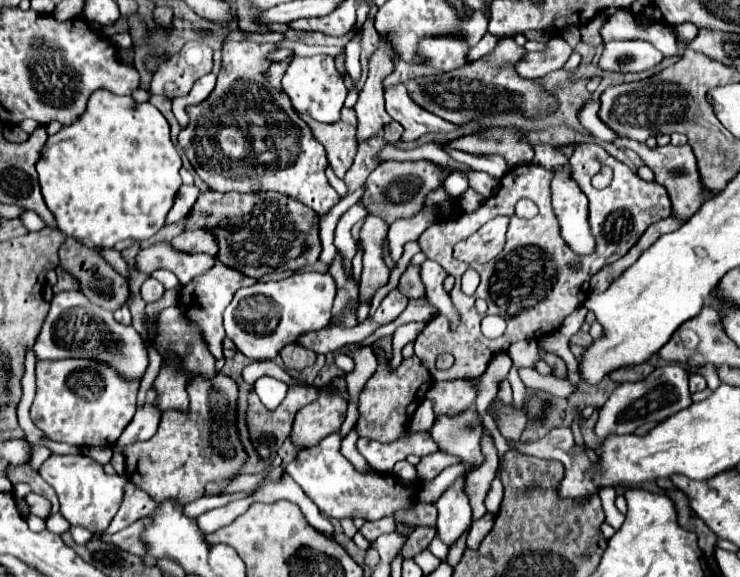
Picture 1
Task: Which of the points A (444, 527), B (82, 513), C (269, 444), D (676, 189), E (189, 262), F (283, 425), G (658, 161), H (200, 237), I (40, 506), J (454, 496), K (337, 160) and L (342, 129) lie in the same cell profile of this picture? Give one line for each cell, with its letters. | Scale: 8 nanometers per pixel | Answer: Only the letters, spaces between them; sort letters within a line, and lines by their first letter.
A J
B
C F
D G
E
H
I
K L

